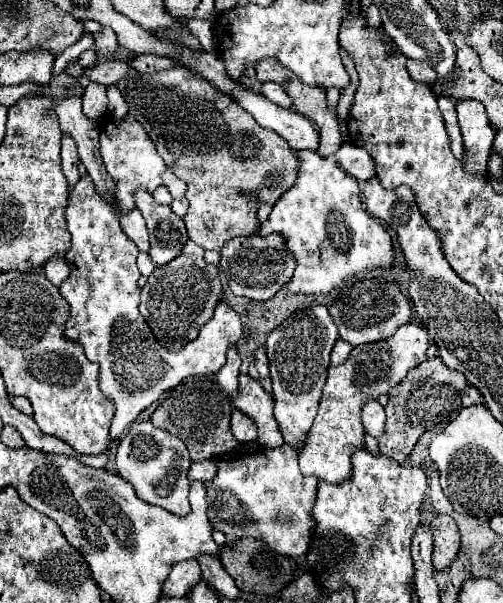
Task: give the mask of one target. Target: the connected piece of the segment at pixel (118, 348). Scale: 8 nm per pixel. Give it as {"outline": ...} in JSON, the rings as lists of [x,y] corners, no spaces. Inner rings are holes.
{"outline":[[[88,176],[80,178],[72,188],[64,218],[72,236],[70,250],[66,252],[70,276],[60,284],[60,294],[70,304],[70,318],[64,334],[84,348],[90,362],[98,362],[100,366],[100,392],[116,406],[110,426],[110,438],[116,440],[142,410],[154,404],[164,392],[176,388],[184,378],[216,374],[226,362],[226,348],[240,340],[242,324],[240,316],[220,300],[212,320],[202,326],[198,338],[178,352],[168,352],[156,342],[152,330],[138,312],[138,250],[120,228],[120,222],[116,222],[112,206],[94,192]]]}

